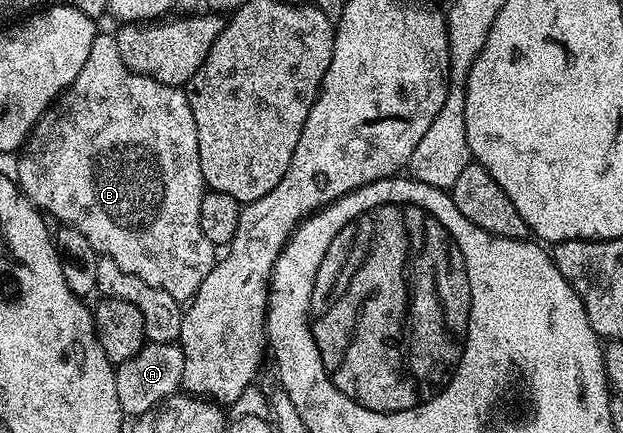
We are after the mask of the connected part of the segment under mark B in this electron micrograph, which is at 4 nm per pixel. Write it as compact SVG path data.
M97 32L94 43L90 47L90 55L86 55L86 63L82 63L82 71L78 71L78 79L69 85L55 101L49 105L48 110L36 121L28 140L24 142L18 153L18 182L20 192L45 214L54 216L64 225L72 225L94 247L94 251L101 257L114 259L122 271L130 275L138 275L142 283L150 283L150 287L158 287L181 303L191 302L196 296L198 287L202 287L202 279L210 275L218 260L217 246L202 235L202 223L198 223L198 210L202 208L202 199L206 192L202 163L198 163L198 127L194 127L194 111L190 111L190 103L186 99L183 88L166 83L158 83L146 75L129 73L118 55L118 43L111 32Z

